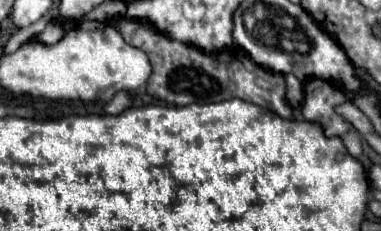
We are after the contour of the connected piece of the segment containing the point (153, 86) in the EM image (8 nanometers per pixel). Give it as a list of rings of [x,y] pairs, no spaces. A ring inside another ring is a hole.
[[[118,19],[114,21],[114,27],[120,31],[126,43],[132,43],[134,47],[142,49],[150,63],[152,63],[152,75],[148,79],[148,95],[162,99],[170,105],[190,105],[190,103],[218,103],[232,97],[240,97],[244,101],[262,105],[274,113],[278,113],[284,119],[292,117],[292,109],[286,103],[284,97],[284,75],[272,73],[256,63],[246,55],[242,47],[228,47],[220,53],[204,53],[196,47],[190,47],[186,43],[174,41],[162,33],[154,33],[150,25],[144,25],[134,19]]]

